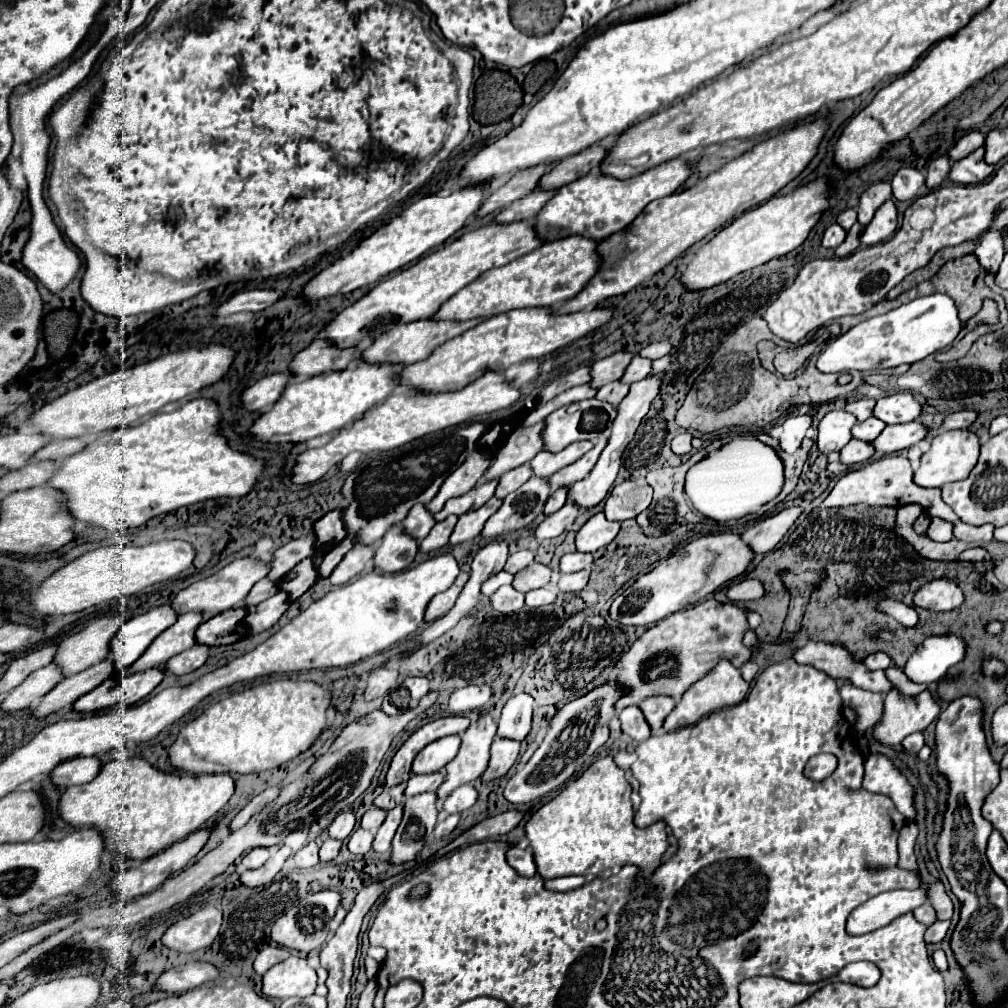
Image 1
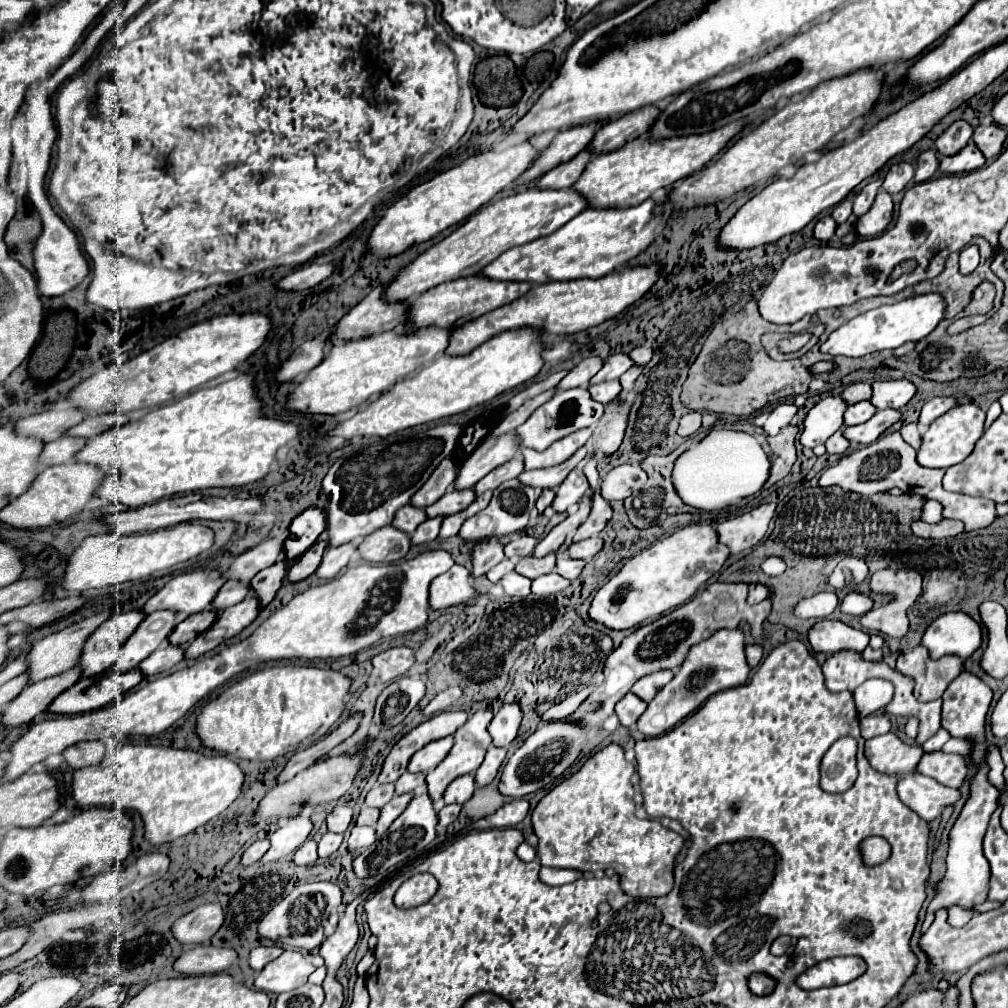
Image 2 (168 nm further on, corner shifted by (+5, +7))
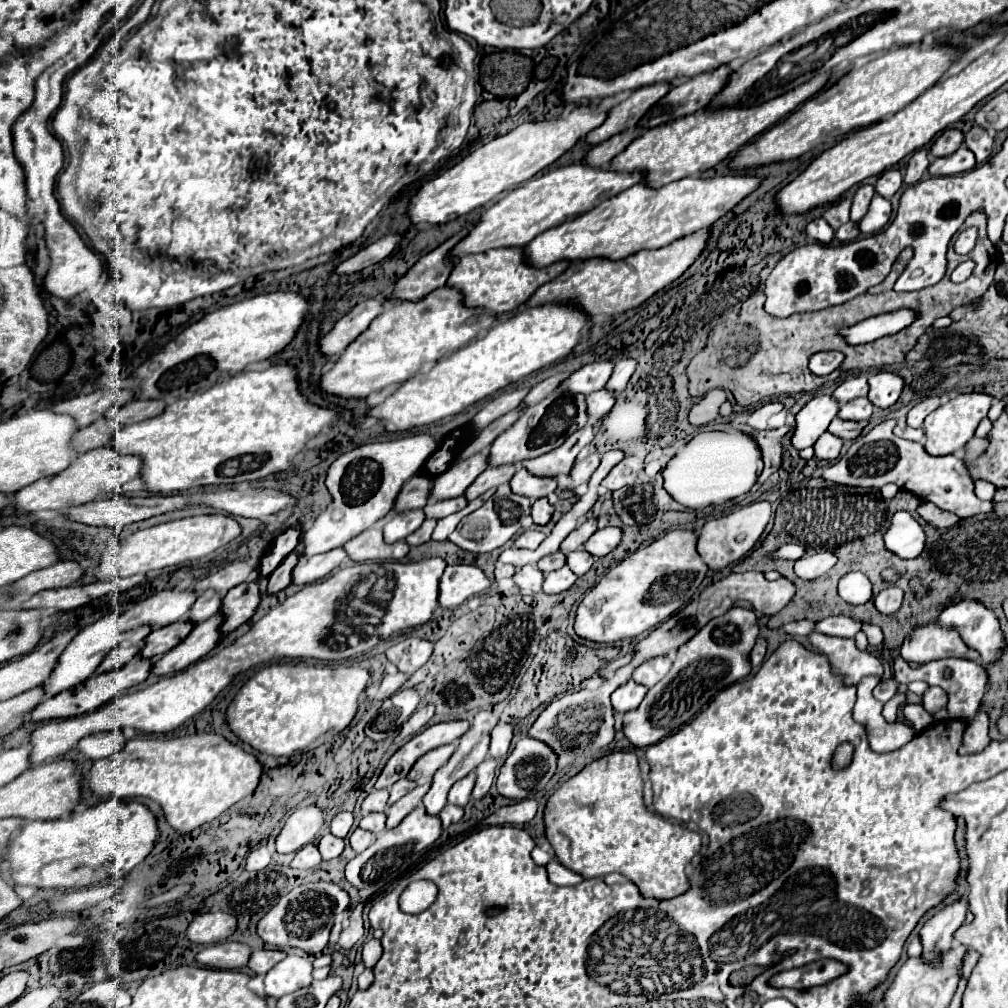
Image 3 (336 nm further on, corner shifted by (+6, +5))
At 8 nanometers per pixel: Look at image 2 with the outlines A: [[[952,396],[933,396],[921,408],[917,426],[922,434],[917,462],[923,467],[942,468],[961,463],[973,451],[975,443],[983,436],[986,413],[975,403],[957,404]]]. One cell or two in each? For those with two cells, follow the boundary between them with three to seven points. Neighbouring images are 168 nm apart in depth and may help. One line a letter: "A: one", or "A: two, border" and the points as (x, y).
A: two, border (956, 404), (940, 414), (922, 434)

